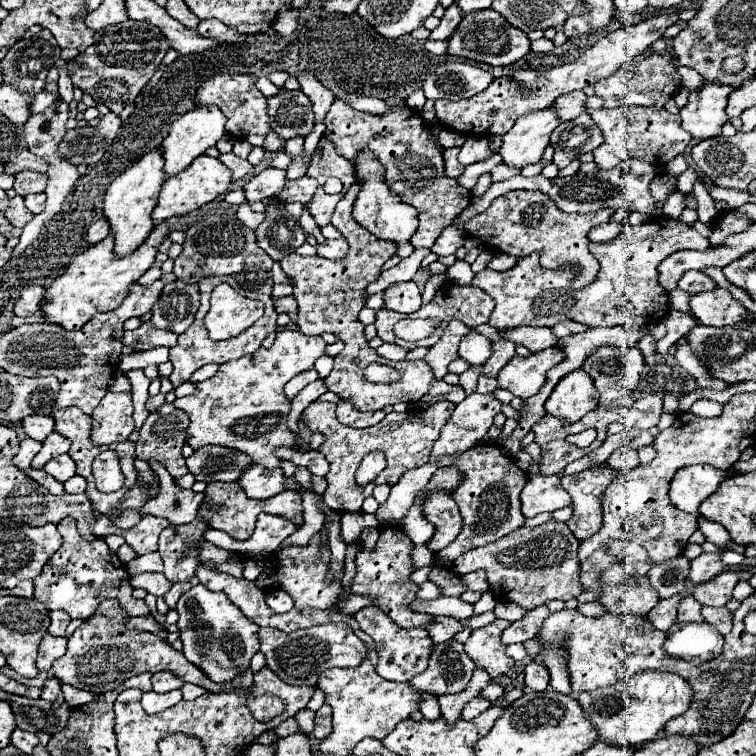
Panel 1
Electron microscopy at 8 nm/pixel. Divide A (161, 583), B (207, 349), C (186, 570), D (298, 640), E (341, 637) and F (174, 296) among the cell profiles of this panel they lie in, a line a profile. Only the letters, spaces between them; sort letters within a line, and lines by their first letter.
A
B
C
D E
F

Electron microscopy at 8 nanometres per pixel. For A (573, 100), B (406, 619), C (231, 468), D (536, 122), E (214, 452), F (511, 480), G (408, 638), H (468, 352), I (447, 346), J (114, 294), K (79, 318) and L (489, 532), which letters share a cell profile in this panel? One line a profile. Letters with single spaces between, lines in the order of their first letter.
A
B
C E
D
F L
G
H
I
J K

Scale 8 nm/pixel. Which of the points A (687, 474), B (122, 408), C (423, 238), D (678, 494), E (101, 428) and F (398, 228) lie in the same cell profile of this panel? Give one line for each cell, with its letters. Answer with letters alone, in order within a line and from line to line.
A D
B E
C
F

